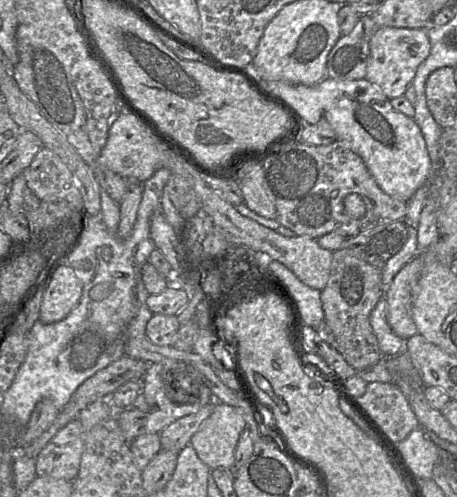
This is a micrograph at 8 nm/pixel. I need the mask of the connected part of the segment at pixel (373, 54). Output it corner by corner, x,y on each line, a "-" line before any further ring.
380,27
373,33
369,48
365,79
391,100
403,96
407,87
412,84
417,68
430,53
430,41
426,29

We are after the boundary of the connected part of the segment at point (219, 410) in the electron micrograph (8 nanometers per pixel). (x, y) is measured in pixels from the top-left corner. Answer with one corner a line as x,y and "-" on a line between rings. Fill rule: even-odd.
218,403
192,436
190,444
210,469
233,468
236,446
246,426
239,408

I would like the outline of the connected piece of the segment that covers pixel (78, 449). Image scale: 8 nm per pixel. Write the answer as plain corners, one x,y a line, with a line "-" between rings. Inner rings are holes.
73,419
61,428
37,455
36,475
73,481
83,453
83,427

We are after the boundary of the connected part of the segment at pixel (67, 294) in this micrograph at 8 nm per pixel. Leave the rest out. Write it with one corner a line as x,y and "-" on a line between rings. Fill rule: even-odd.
68,264
58,265
44,292
39,320
45,324
56,323
68,316
82,297
82,282

